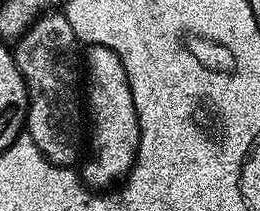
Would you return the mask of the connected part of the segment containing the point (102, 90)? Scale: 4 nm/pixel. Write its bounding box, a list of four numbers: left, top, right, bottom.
[80,46,140,190]

